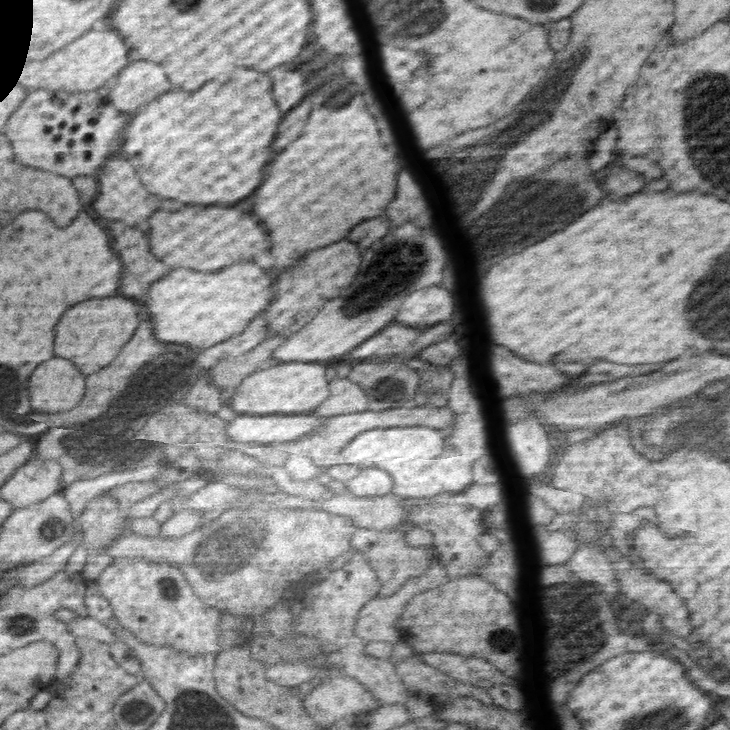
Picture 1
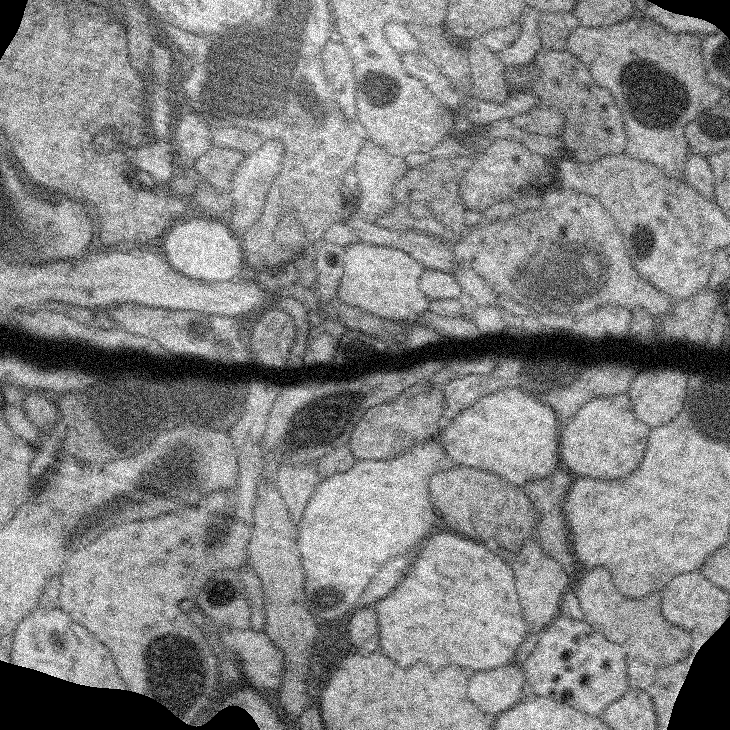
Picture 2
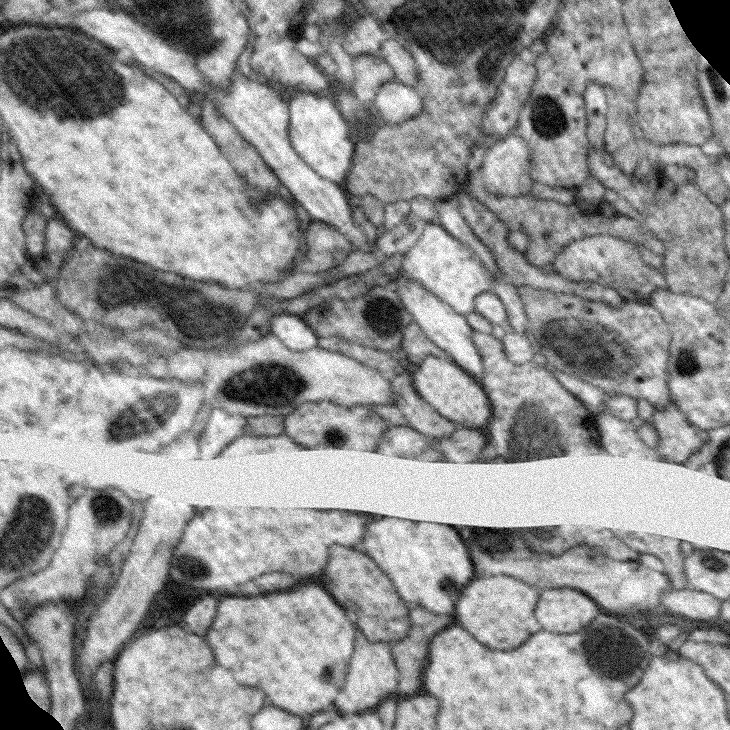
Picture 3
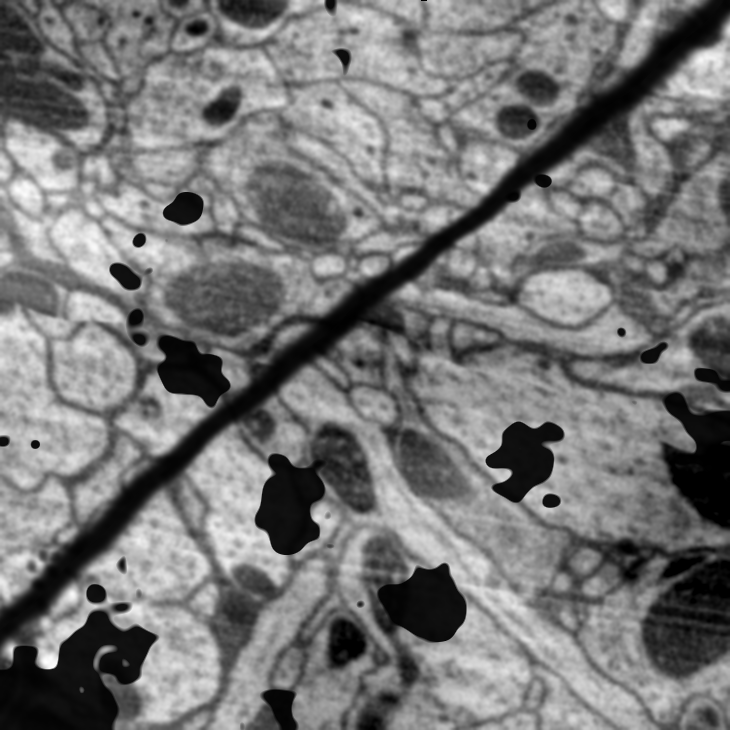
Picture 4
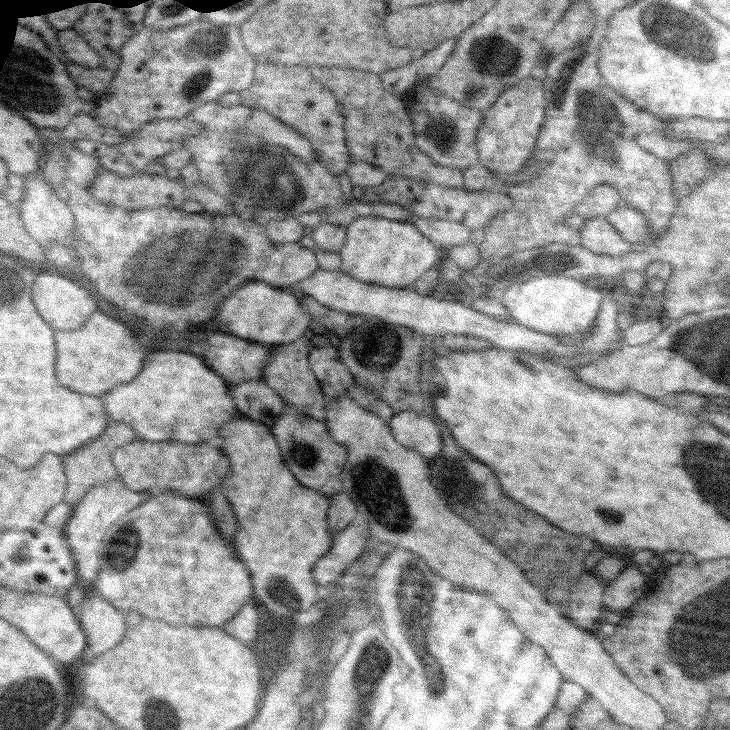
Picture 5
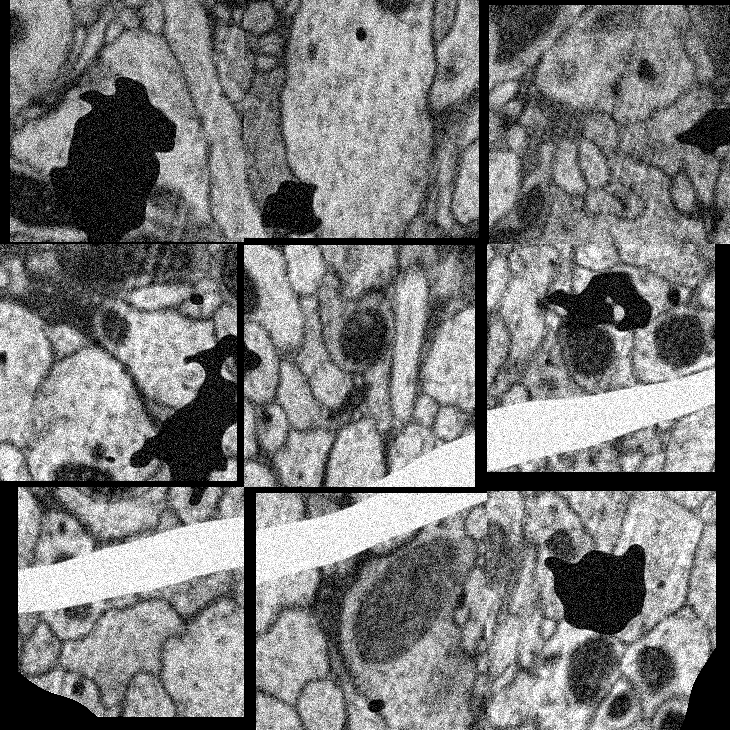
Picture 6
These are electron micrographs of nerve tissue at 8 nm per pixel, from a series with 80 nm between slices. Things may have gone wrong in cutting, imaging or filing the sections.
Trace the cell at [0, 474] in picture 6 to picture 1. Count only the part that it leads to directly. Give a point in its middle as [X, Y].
[138, 82]

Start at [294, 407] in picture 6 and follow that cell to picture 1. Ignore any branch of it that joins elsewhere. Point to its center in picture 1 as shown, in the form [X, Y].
[228, 372]

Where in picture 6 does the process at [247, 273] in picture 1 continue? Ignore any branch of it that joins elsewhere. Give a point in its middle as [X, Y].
[262, 517]

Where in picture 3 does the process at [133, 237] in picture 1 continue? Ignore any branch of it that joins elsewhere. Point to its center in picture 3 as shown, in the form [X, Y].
[409, 655]

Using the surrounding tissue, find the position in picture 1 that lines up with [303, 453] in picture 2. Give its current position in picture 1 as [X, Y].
[410, 223]

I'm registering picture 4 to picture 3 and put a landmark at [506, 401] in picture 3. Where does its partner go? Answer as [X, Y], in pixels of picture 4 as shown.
[284, 311]

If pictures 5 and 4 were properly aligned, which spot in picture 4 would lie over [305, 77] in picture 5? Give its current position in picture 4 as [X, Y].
[337, 95]

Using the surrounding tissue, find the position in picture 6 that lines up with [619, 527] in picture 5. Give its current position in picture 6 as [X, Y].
[304, 41]

